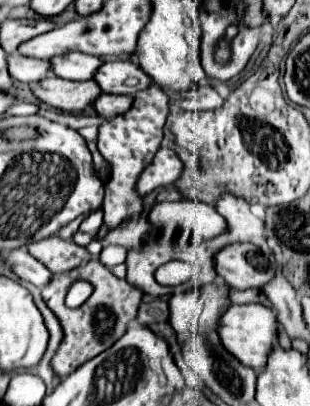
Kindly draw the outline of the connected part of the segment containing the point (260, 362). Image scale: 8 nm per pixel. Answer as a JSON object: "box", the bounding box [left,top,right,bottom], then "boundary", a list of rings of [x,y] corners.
{"box":[219,303,279,369],"boundary":[[[257,303],[229,305],[219,317],[219,337],[223,347],[251,369],[259,369],[265,365],[267,355],[277,342],[277,329],[279,321],[275,319],[275,313]]]}

